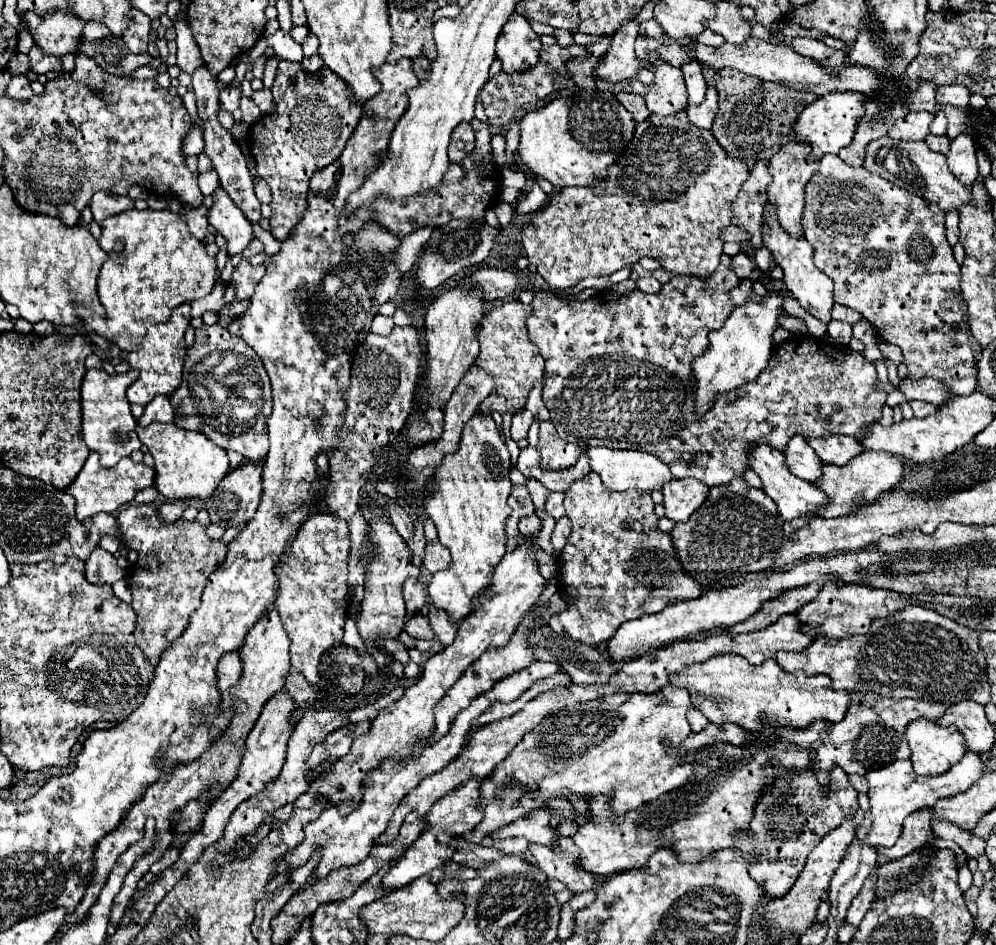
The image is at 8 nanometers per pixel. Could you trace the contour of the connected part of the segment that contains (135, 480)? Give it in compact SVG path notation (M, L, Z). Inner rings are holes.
M90 452L84 468L76 476L76 480L66 488L66 494L74 496L74 500L78 504L76 506L76 516L80 518L80 522L84 518L88 518L88 516L98 514L98 512L114 512L114 510L118 510L120 506L128 504L138 490L148 488L148 486L154 484L154 468L146 466L146 470L140 474L138 470L130 472L128 470L130 464L132 464L130 460L124 460L124 462L116 464L114 468L102 468L100 466L100 460L98 460L98 454L96 452Z

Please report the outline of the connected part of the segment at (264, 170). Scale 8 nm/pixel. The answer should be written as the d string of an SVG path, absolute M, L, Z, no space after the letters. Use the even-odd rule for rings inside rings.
M280 60L276 78L272 84L272 96L276 102L276 112L264 116L258 124L252 126L250 136L250 150L256 160L258 176L270 186L272 190L272 216L270 216L270 232L278 240L286 240L288 234L298 226L302 214L306 212L308 202L308 190L310 190L310 178L314 172L326 168L330 162L336 162L340 158L348 138L352 136L354 128L360 122L362 106L358 102L352 102L352 92L348 86L332 74L328 68L320 68L314 74L306 74L298 62Z

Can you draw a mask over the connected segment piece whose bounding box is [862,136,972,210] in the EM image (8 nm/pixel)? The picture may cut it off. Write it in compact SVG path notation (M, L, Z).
M882 136L878 140L872 140L866 146L866 158L862 164L868 172L882 176L884 180L910 190L914 194L920 194L932 202L936 202L942 210L948 208L960 208L962 204L970 202L970 186L964 186L956 178L952 178L948 166L946 166L946 156L936 154L928 150L926 142L892 142L892 138Z

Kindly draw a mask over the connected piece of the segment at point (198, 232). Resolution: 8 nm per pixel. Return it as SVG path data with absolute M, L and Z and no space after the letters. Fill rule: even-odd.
M182 206L182 208L180 208L180 216L182 216L184 222L188 224L190 234L194 234L194 238L198 238L198 240L204 240L204 236L208 234L206 214L208 214L208 208L206 208L206 206L198 206L198 208Z

